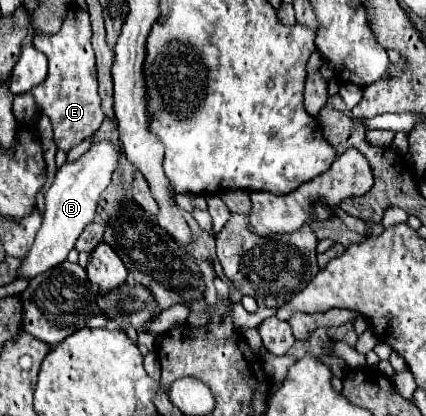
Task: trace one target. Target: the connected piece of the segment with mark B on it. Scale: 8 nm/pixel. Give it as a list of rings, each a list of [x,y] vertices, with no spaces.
[[[98,142],[76,162],[66,162],[62,168],[58,168],[56,178],[54,178],[50,190],[46,192],[46,208],[42,214],[42,228],[36,234],[32,250],[28,252],[28,256],[22,262],[20,276],[34,278],[66,260],[66,256],[74,248],[78,236],[94,218],[100,192],[104,192],[104,188],[110,184],[112,172],[118,164],[118,156],[120,156],[120,146],[116,146],[112,142]]]

